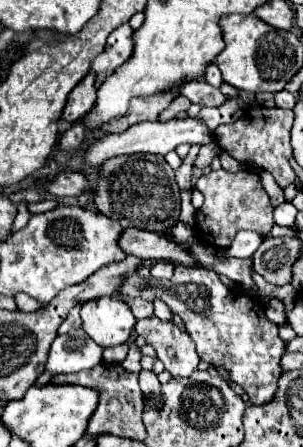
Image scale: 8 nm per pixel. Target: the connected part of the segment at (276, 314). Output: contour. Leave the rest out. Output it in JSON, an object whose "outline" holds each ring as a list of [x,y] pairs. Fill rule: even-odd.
{"outline":[[[272,300],[268,306],[266,306],[266,316],[274,322],[274,324],[282,324],[284,320],[286,320],[286,312],[284,312],[286,308],[284,308],[284,302],[280,302],[280,300]]]}

